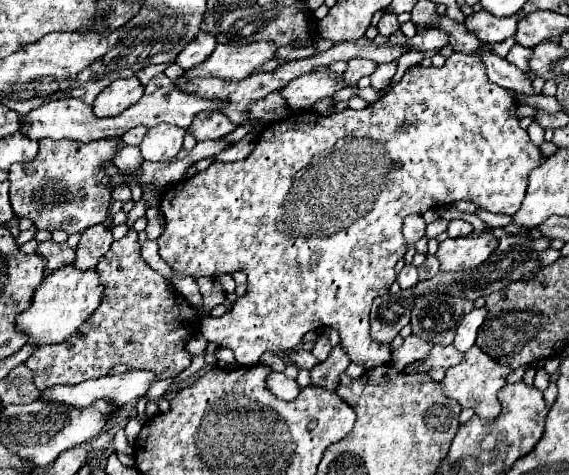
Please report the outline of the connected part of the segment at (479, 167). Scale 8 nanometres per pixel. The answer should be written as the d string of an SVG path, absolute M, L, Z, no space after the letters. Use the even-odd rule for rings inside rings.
M454 52L450 58L446 58L446 64L442 68L424 68L422 64L410 66L400 82L396 82L378 102L368 104L364 110L352 110L346 108L342 112L332 112L328 116L320 116L316 112L292 112L288 118L270 122L258 136L258 142L252 150L252 154L244 160L236 162L212 162L208 170L182 180L180 184L174 184L164 190L162 194L162 214L164 214L164 232L158 238L160 244L160 256L168 266L174 270L180 270L192 278L196 276L220 276L224 272L242 270L248 276L248 290L244 296L236 298L232 304L232 312L226 312L220 318L206 318L204 320L204 338L208 342L214 342L220 348L230 348L236 356L236 362L240 366L254 366L266 350L270 352L286 352L300 346L302 336L310 330L316 330L320 326L336 328L342 340L342 348L346 348L346 354L352 362L364 366L366 370L390 362L390 344L376 344L370 340L370 308L372 300L376 296L382 296L388 292L392 282L396 280L396 262L406 254L406 242L402 236L402 220L408 214L424 214L430 208L438 206L450 206L456 200L470 200L478 204L482 210L488 212L500 212L500 214L514 214L520 208L520 202L526 192L528 174L544 162L544 156L540 148L528 138L526 130L520 128L520 120L516 118L516 104L512 94L506 88L500 88L496 84L490 84L486 76L486 66L482 64L480 56L476 54L460 54Z

